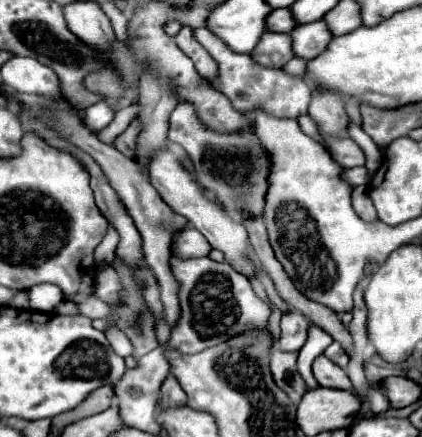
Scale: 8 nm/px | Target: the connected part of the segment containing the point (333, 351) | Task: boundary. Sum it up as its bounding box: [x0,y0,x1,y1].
[323,341,349,369]

